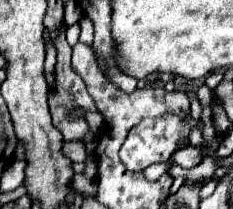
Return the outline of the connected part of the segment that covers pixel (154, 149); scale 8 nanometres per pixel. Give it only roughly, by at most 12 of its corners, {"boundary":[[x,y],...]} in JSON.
{"boundary":[[165,113],[135,125],[119,157],[142,172],[189,145],[203,121]]}

